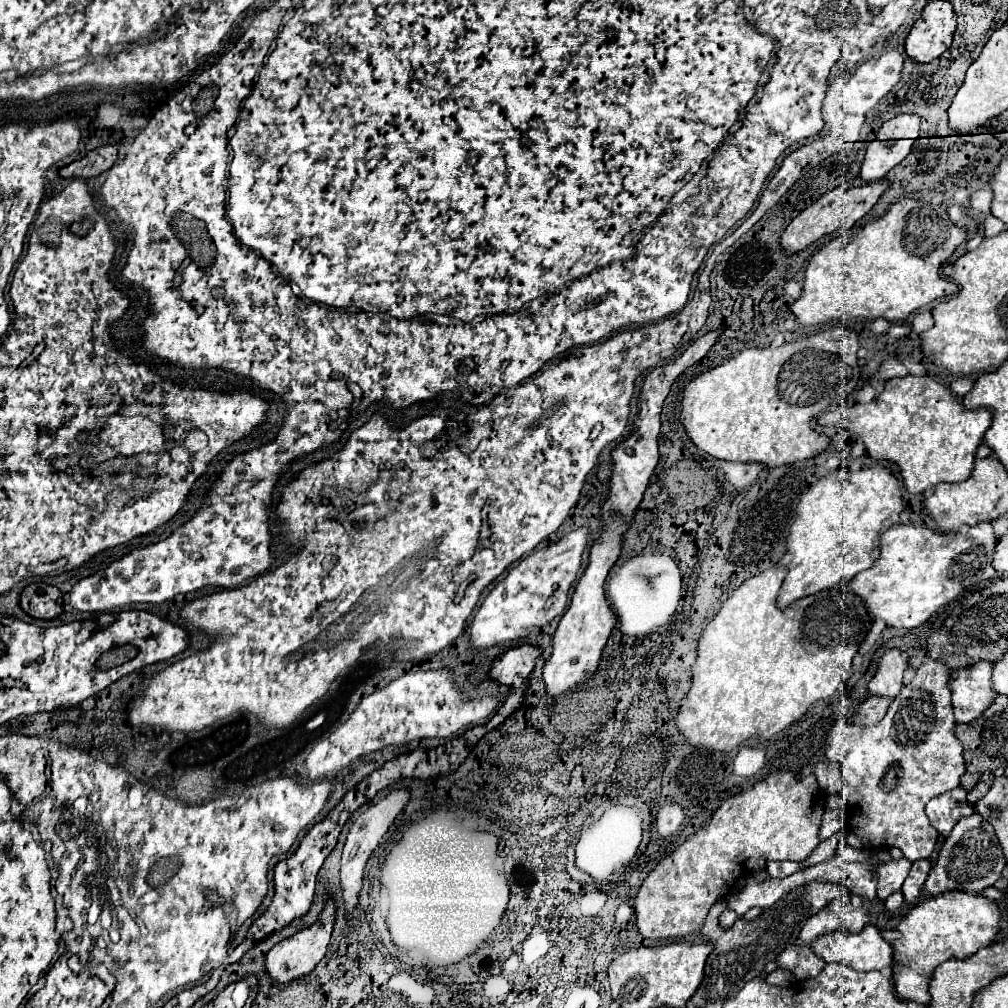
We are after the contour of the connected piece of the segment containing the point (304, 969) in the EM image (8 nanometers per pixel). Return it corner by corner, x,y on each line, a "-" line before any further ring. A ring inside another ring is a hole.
328,902
318,918
316,924
312,924
310,928
304,928
300,932
296,932
294,936
282,940
280,944
276,944
268,954
266,954
266,960
264,960
264,966
266,966
266,976
274,982
274,984
286,984
290,980
296,980
300,976
306,976
314,970
314,966
324,958
326,954
326,948
328,948
328,942
330,942
330,936
332,936
332,926
334,926
334,902

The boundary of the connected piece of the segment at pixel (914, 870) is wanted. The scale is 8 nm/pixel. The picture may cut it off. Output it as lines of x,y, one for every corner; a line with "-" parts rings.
916,860
916,862
912,864
910,874
908,874
908,878
906,878
901,888
907,903
914,903
918,896
920,896
930,868
932,868
930,860

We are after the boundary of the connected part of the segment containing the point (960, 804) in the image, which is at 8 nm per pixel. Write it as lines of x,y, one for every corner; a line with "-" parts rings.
958,786
950,792
944,792
926,804
926,814
932,826
940,834
948,834
962,816
974,814
974,808
966,800
968,792
964,786

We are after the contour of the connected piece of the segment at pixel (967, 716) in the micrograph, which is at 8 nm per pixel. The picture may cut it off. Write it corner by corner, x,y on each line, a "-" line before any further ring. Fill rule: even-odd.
978,662
972,668
954,670
950,690
956,722
978,720
992,704
998,692
992,688
994,662

